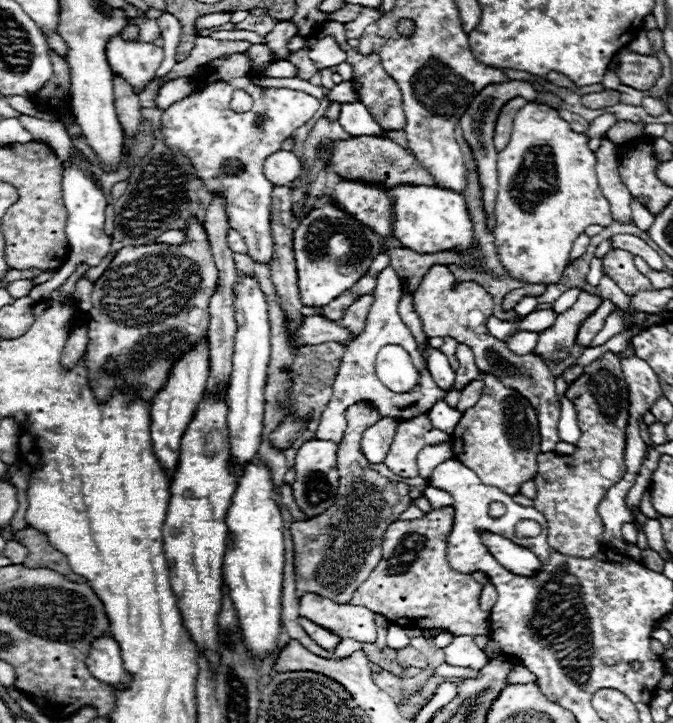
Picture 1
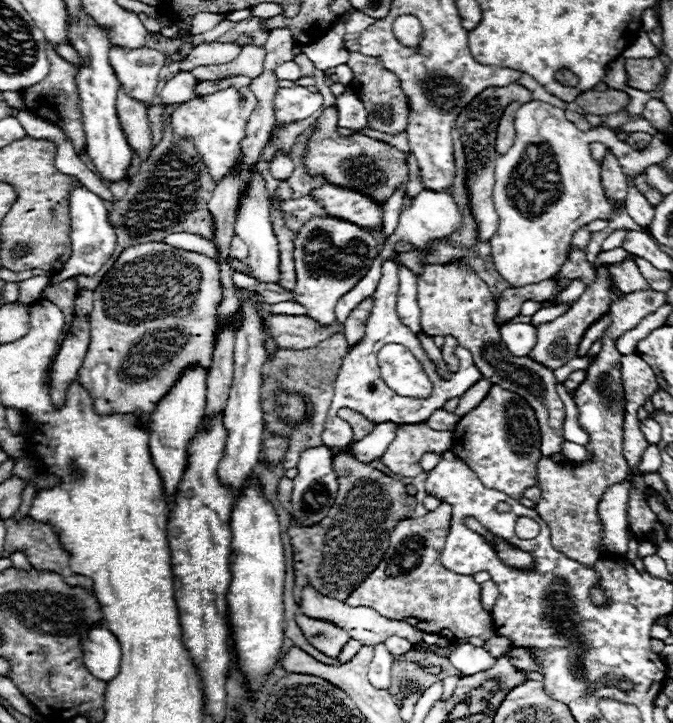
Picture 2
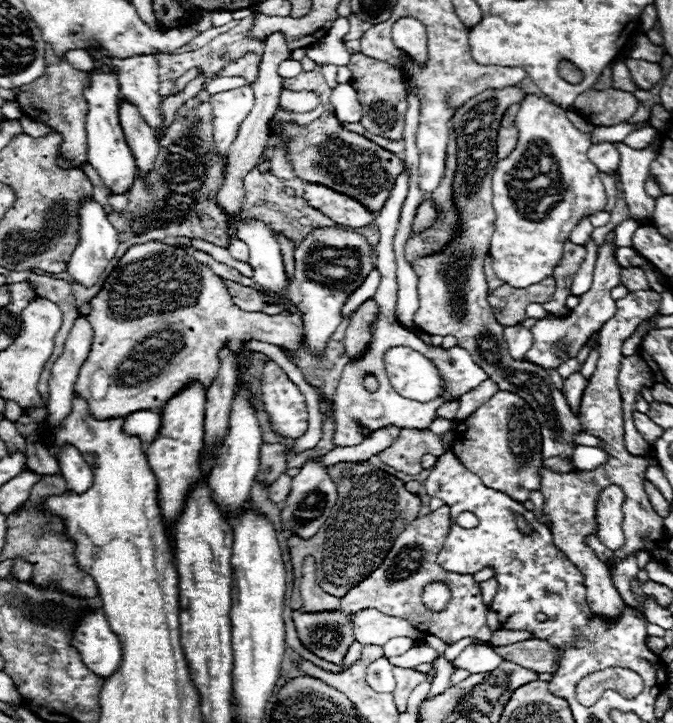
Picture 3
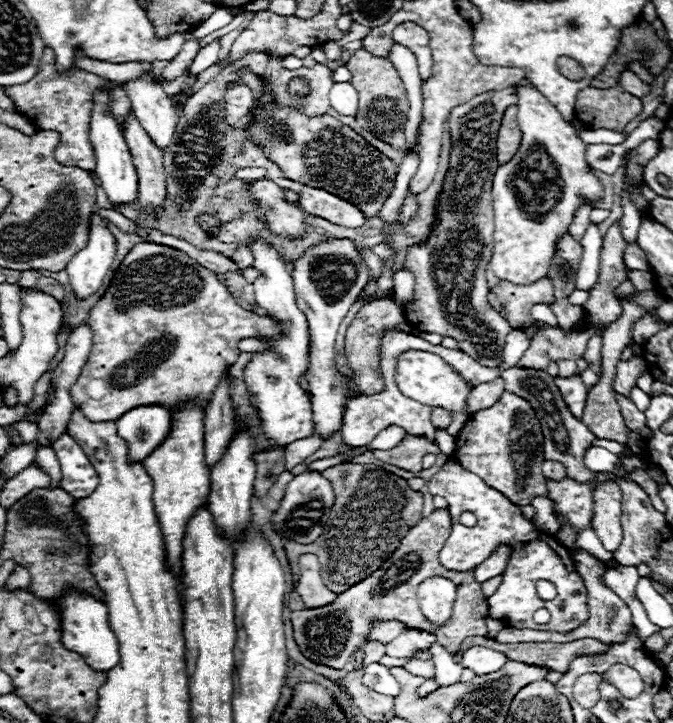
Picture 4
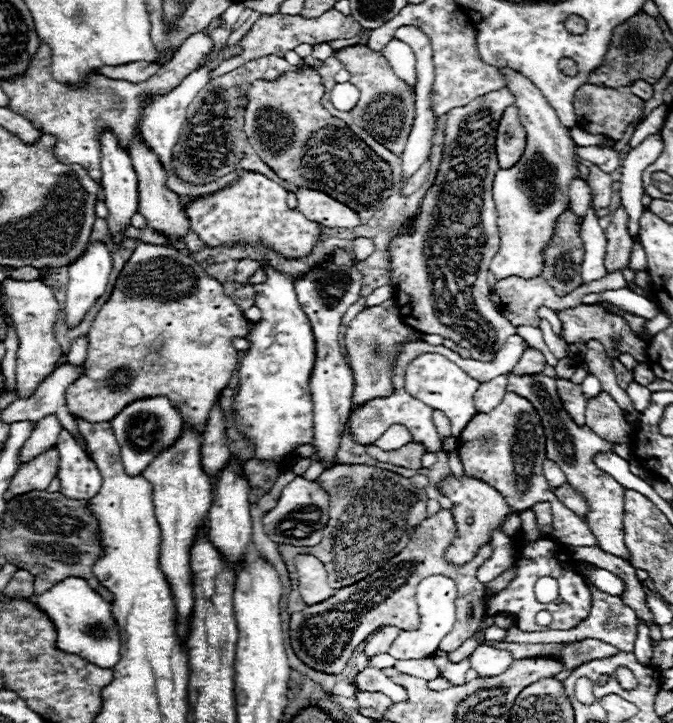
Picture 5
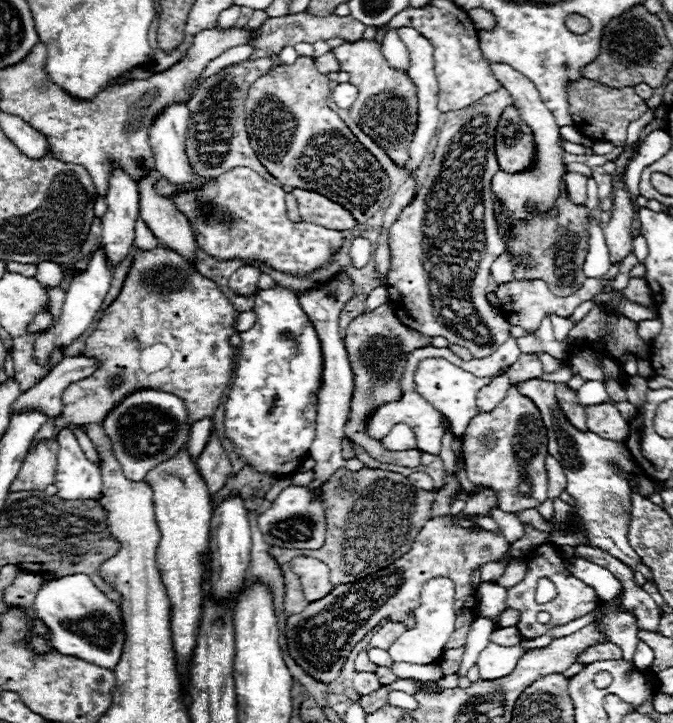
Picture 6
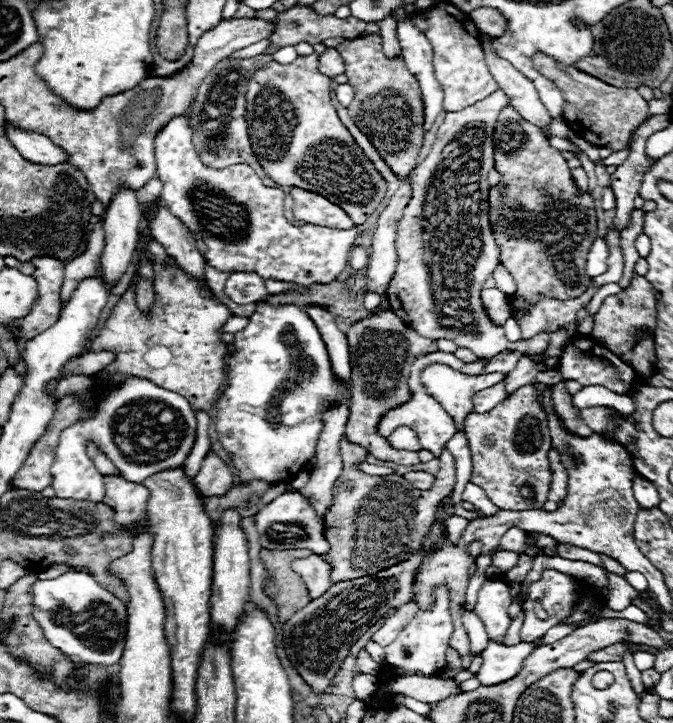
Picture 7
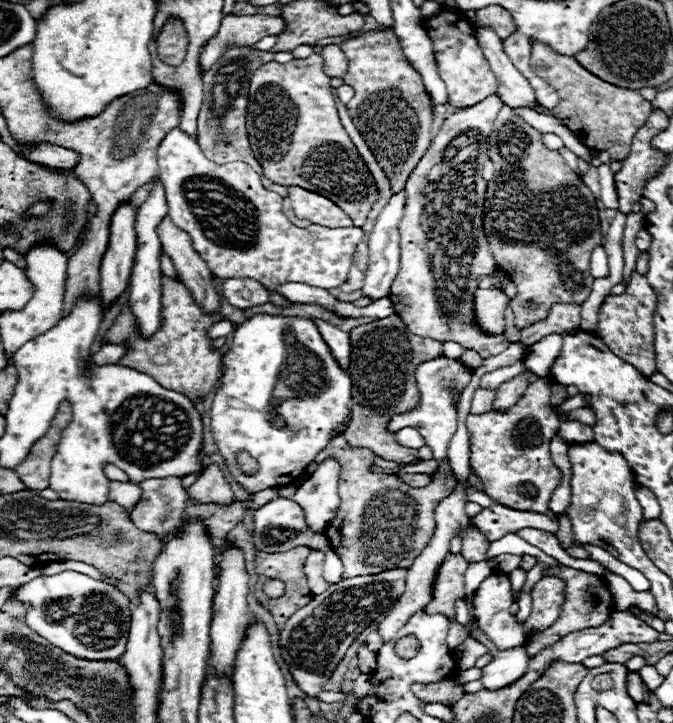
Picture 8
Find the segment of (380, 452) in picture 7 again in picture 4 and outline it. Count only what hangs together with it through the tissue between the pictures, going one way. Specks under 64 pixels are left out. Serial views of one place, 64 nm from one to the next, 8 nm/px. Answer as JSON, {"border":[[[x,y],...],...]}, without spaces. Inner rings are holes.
{"border":[[[378,300],[364,304],[346,332],[346,356],[348,356],[348,366],[352,370],[356,394],[378,394],[384,390],[384,376],[380,372],[380,342],[386,330],[400,330],[406,334],[414,330],[406,322],[402,310],[394,300]],[[407,434],[392,450],[372,450],[372,454],[386,464],[392,464],[392,466],[398,466],[410,472],[420,472],[422,456],[440,454],[440,448],[438,444],[432,444],[426,437]]]}

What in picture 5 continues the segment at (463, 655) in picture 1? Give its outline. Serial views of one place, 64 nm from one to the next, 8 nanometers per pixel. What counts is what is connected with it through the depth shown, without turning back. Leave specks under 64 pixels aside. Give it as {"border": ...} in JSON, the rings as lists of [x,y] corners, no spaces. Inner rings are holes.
{"border":[[[478,646],[470,656],[472,668],[478,672],[480,678],[486,676],[498,676],[508,670],[508,666],[514,662],[512,654],[508,650],[500,650],[494,646]]]}

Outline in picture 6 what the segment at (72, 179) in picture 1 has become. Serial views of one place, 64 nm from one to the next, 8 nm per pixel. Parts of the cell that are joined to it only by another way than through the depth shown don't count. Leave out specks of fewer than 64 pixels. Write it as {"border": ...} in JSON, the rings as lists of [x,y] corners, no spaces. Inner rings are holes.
{"border":[[[100,250],[100,252],[96,252],[96,256],[90,260],[88,270],[86,270],[86,272],[80,272],[80,274],[74,278],[74,282],[72,282],[72,286],[70,286],[70,292],[66,294],[66,302],[64,302],[64,308],[62,308],[62,314],[60,314],[58,322],[56,322],[54,326],[50,326],[48,332],[42,332],[42,334],[38,336],[38,340],[36,340],[36,344],[34,344],[34,358],[36,358],[40,364],[48,362],[52,350],[56,350],[56,348],[62,350],[64,346],[76,342],[76,340],[86,332],[86,328],[88,328],[88,326],[92,324],[92,320],[96,318],[96,314],[98,314],[98,310],[100,310],[100,306],[102,306],[102,302],[104,302],[104,298],[106,298],[106,294],[108,294],[108,290],[110,290],[110,276],[112,276],[112,272],[110,272],[108,260],[106,260],[106,256],[104,256],[104,250]]]}

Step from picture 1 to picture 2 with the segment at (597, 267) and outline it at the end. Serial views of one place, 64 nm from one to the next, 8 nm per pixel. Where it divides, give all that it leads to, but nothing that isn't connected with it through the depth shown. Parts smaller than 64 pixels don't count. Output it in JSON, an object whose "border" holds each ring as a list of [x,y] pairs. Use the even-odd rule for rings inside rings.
{"border":[[[616,248],[616,250],[610,250],[610,252],[604,252],[604,254],[598,254],[598,258],[594,260],[594,266],[598,266],[600,262],[608,262],[608,264],[616,264],[616,262],[622,262],[626,260],[628,256],[634,258],[634,254],[626,252],[624,248]]]}

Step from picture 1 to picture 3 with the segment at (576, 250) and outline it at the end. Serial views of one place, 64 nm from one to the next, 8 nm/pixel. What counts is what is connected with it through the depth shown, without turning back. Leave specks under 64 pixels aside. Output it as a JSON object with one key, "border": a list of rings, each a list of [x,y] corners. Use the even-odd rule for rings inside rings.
{"border":[[[584,216],[584,218],[574,226],[574,230],[570,232],[570,240],[576,242],[576,244],[584,244],[584,242],[588,240],[588,236],[592,234],[592,230],[594,230],[594,228],[592,228],[588,216]]]}

